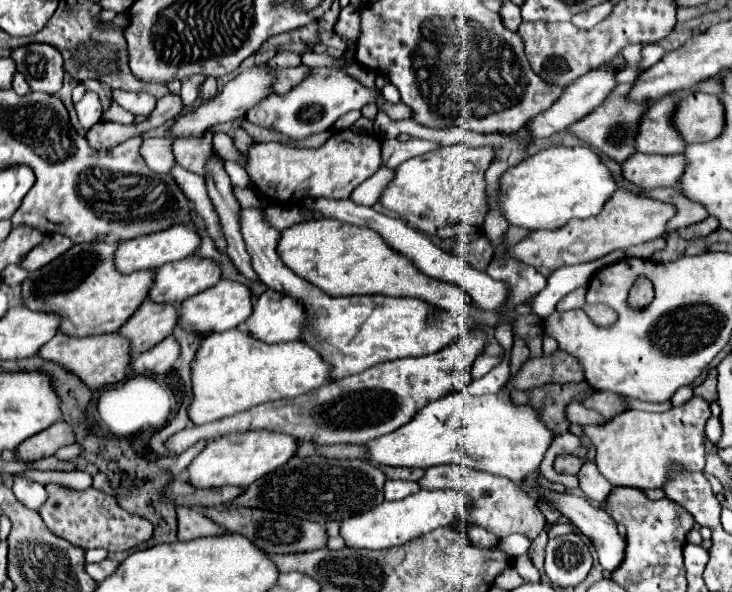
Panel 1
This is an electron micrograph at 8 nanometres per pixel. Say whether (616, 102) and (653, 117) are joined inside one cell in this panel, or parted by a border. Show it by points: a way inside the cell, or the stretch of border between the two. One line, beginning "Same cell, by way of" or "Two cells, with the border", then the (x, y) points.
Two cells, with the border (636, 153), (634, 144), (638, 133), (638, 126), (642, 114), (644, 114), (644, 112), (646, 111), (648, 104)

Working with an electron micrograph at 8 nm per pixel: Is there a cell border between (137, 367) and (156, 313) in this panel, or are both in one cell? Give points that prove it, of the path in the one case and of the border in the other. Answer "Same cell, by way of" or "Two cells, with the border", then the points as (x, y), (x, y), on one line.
Two cells, with the border (131, 359), (147, 352), (150, 348), (156, 346), (158, 342), (166, 338), (166, 336), (172, 334)

